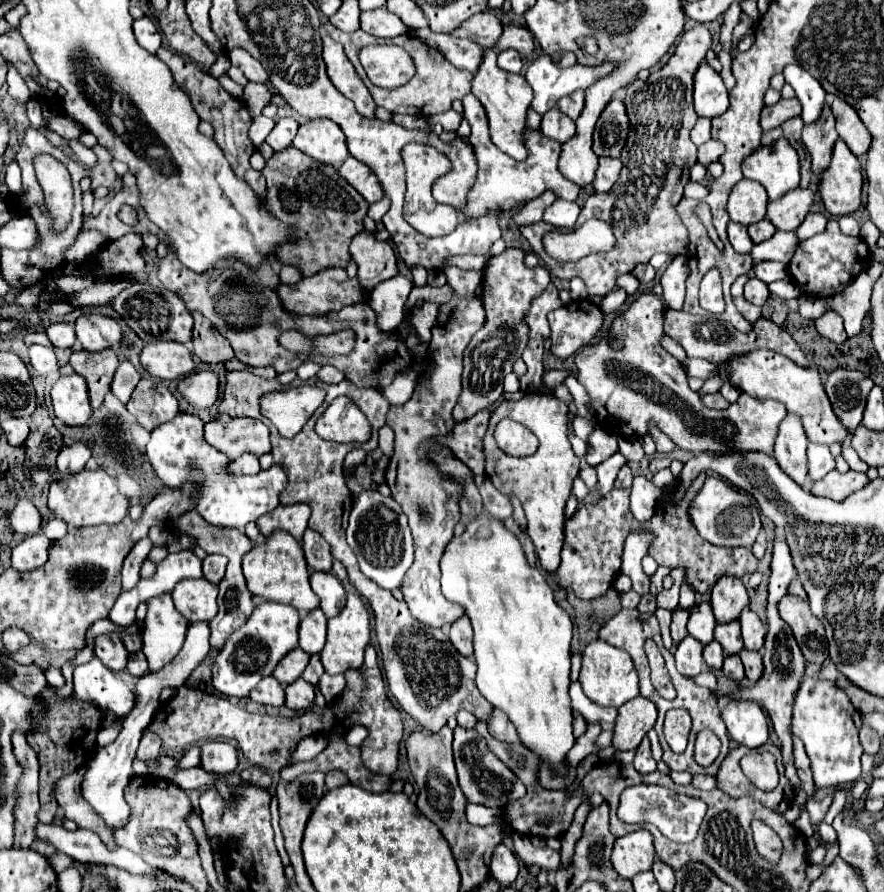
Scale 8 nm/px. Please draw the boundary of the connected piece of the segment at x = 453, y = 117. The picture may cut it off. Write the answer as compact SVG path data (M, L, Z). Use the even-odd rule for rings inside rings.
M449 110L449 112L435 116L435 122L439 122L445 132L457 132L457 128L461 124L461 114L457 114L455 110Z

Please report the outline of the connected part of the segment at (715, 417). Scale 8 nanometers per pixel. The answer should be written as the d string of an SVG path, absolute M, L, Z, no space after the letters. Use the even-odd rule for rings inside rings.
M641 294L625 312L621 318L613 322L613 336L611 340L601 338L597 344L583 348L575 356L575 366L577 366L577 380L587 388L593 406L595 408L607 408L611 416L619 424L623 424L623 430L615 426L615 432L623 432L623 436L645 436L647 426L653 420L679 448L689 450L689 452L713 452L713 454L723 454L723 452L763 452L763 454L773 454L773 444L777 436L777 424L785 418L787 410L781 402L775 400L757 400L751 398L749 394L741 394L737 402L733 402L727 410L709 410L703 406L699 400L699 394L693 392L687 384L687 372L683 370L681 362L673 358L669 352L665 352L659 346L659 340L663 336L663 304L655 294ZM613 340L623 340L621 350L613 350L611 342Z

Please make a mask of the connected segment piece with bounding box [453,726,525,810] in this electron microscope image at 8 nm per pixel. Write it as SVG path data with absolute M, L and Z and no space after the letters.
M461 726L453 732L453 756L457 766L457 778L459 786L467 798L467 802L477 802L483 806L495 804L493 808L503 810L509 800L517 800L525 796L523 782L493 754L487 750L485 738L481 738L475 730L465 730Z

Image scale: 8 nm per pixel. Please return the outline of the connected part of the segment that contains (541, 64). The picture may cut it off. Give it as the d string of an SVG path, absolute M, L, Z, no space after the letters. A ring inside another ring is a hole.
M541 52L531 60L525 72L527 82L535 92L531 106L537 114L543 116L547 110L557 106L559 98L571 94L573 90L589 88L593 80L605 76L609 70L611 70L609 64L601 64L597 68L575 64L571 68L561 70L551 62L550 56Z

